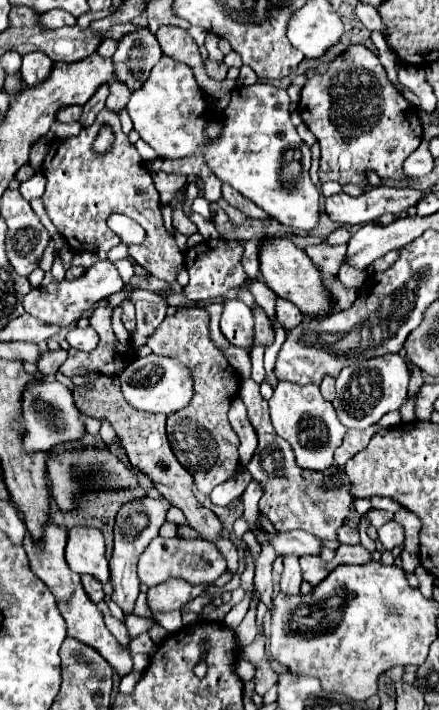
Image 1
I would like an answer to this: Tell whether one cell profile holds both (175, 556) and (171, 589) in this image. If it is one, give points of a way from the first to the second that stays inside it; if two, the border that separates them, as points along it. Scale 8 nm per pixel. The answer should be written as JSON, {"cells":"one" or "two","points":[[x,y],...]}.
{"cells":"two","points":[[149,589],[170,578],[183,578],[186,582],[193,585],[209,585]]}

